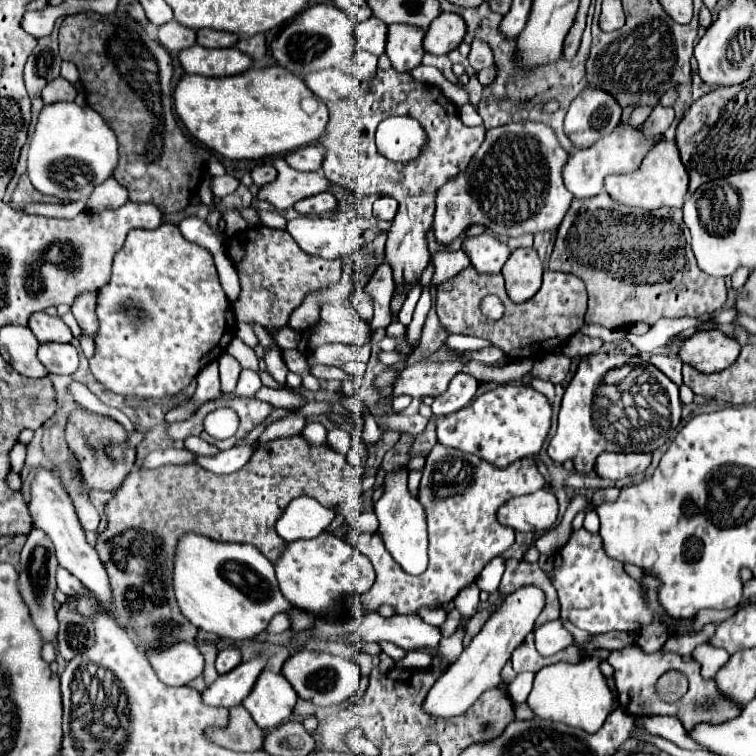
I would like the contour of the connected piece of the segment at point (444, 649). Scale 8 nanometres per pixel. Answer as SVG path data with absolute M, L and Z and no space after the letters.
M464 629L454 631L450 637L442 637L442 641L438 645L438 655L434 657L434 665L440 661L440 657L446 657L450 661L456 661L460 657L462 649L464 649L462 639L464 639Z

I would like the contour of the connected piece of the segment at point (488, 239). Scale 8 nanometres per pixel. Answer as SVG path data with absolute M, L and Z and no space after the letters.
M488 233L464 239L462 249L470 255L472 265L480 273L500 273L500 269L504 267L512 253L506 243L498 241L494 235Z

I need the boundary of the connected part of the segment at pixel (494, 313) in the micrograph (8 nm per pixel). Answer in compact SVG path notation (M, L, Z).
M486 295L482 299L482 313L488 317L488 319L498 319L502 317L504 313L504 305L498 301L496 295Z

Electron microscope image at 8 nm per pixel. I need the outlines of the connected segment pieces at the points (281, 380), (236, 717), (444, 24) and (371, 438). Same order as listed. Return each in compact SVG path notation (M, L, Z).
M254 323L254 327L260 329L260 331L256 331L256 333L258 333L260 341L262 341L262 347L268 349L268 353L266 353L266 357L264 357L266 367L268 367L268 373L270 373L270 377L272 377L280 387L284 387L284 385L286 385L288 367L286 367L286 363L284 363L284 359L282 359L282 353L280 353L280 349L278 349L278 345L276 345L274 341L270 341L270 337L266 337L266 331L264 331L262 325L256 325L256 323Z
M242 705L230 709L230 723L226 729L212 729L208 737L232 751L258 751L264 749L264 733L250 721L250 713Z
M440 13L424 35L424 49L432 55L448 55L466 35L466 21L458 13Z
M366 421L364 427L362 427L362 439L364 439L366 445L376 445L382 439L382 429L370 427L370 421Z

